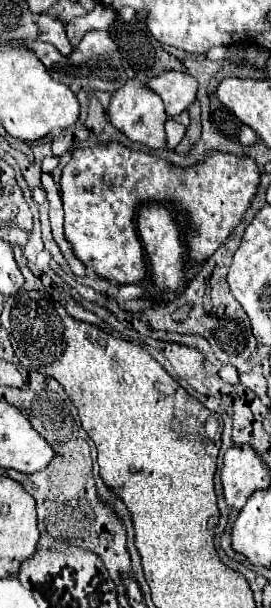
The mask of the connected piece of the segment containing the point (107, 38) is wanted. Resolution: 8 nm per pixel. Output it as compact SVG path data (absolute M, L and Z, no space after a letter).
M89 31L69 57L61 55L51 43L43 43L43 41L27 41L27 47L35 51L35 55L43 61L43 65L47 67L49 75L55 81L65 83L71 89L93 89L93 91L115 93L127 83L127 75L123 71L117 45L113 43L109 31Z

